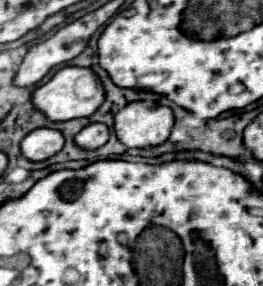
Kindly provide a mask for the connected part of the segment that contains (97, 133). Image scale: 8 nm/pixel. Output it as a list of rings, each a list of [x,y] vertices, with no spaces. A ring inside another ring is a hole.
[[[91,123],[89,127],[83,127],[77,135],[75,135],[75,143],[77,147],[85,149],[85,151],[93,151],[99,149],[101,145],[105,145],[109,139],[109,129],[103,123]]]

